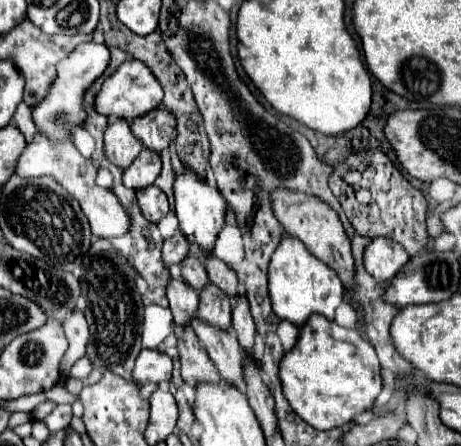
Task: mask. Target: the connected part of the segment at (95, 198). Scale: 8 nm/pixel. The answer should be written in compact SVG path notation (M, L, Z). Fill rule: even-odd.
M36 132L32 144L28 144L26 150L22 152L22 156L18 158L16 174L22 178L52 176L62 188L66 188L66 192L70 196L74 196L78 200L78 204L82 206L82 212L86 214L86 218L90 222L92 234L98 238L120 236L120 234L126 234L130 228L130 216L126 216L126 210L122 208L122 204L118 204L118 196L114 196L114 192L110 192L110 188L102 188L96 184L98 166L90 158L84 158L72 142L52 144L44 134Z

